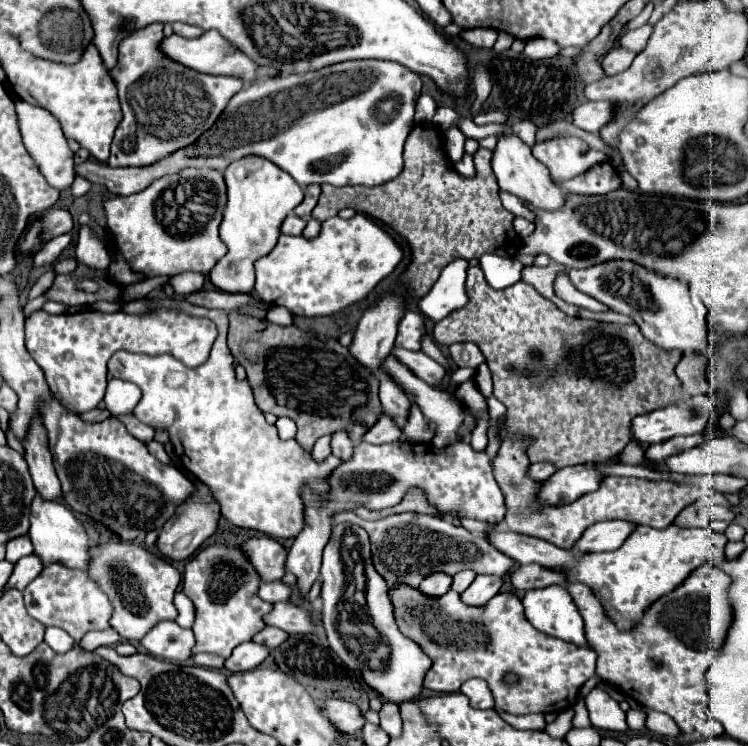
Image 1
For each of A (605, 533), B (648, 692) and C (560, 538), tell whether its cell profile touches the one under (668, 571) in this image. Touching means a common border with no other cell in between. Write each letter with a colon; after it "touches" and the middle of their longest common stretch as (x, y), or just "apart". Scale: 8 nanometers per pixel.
A: touches (604, 551)
B: touches (649, 606)
C: touches (538, 538)

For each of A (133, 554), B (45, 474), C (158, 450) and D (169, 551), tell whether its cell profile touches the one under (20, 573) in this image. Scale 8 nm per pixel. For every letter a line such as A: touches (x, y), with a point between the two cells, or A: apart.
A: apart
B: apart
C: apart
D: apart

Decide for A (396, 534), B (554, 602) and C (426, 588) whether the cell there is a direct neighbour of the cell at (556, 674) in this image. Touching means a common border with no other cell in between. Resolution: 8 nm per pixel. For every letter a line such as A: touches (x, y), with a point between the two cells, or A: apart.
A: touches (404, 586)
B: touches (547, 633)
C: touches (432, 596)

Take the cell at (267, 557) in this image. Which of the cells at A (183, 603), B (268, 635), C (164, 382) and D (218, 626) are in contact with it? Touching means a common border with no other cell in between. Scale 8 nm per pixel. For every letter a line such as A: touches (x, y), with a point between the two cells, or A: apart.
A: apart
B: apart
C: touches (271, 536)
D: touches (249, 563)

